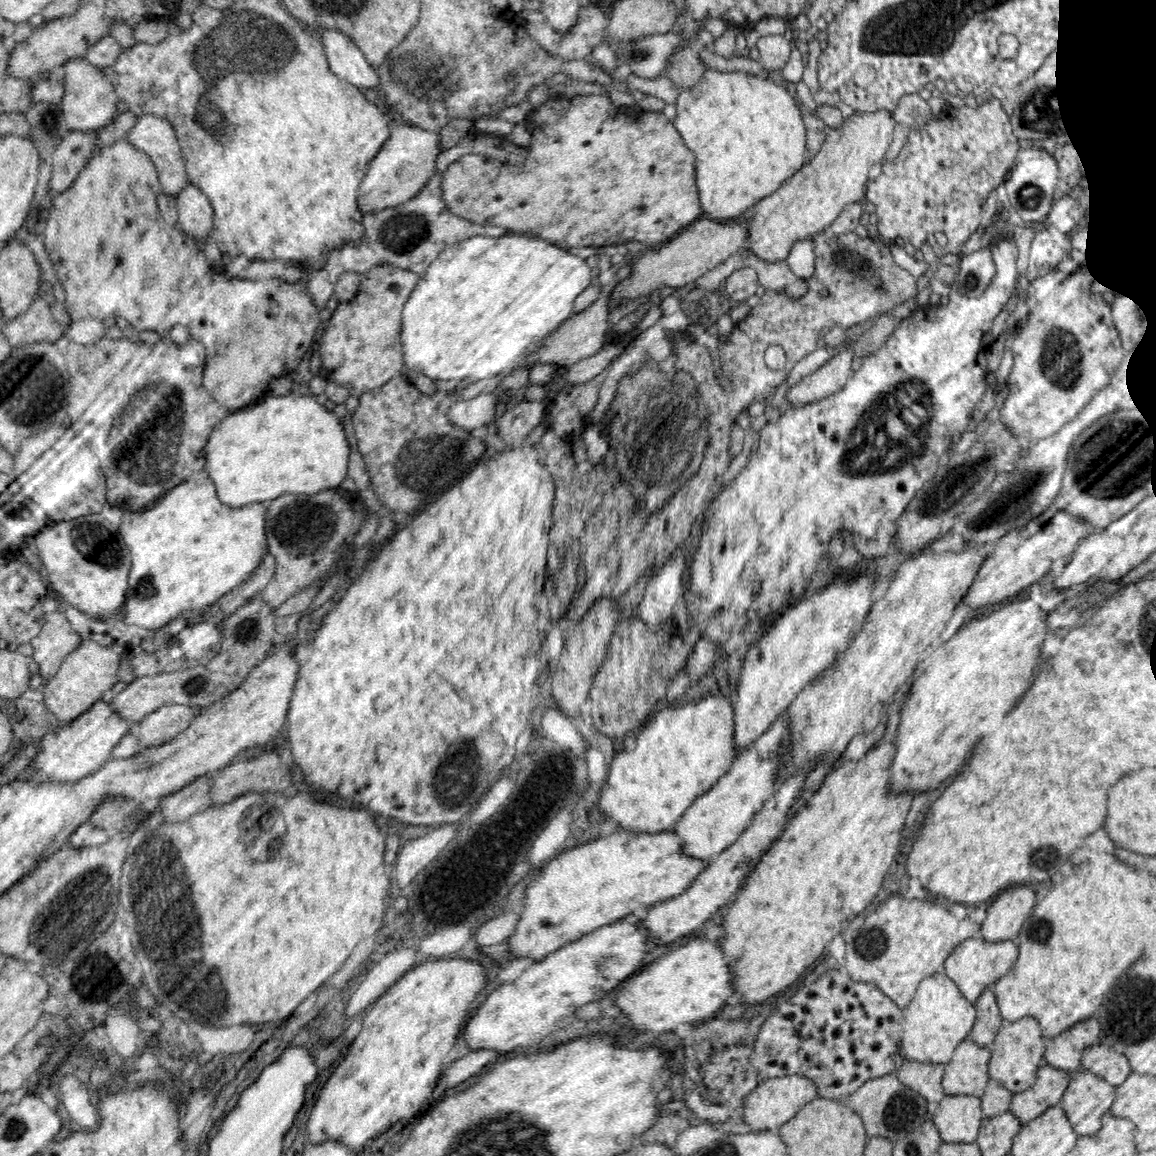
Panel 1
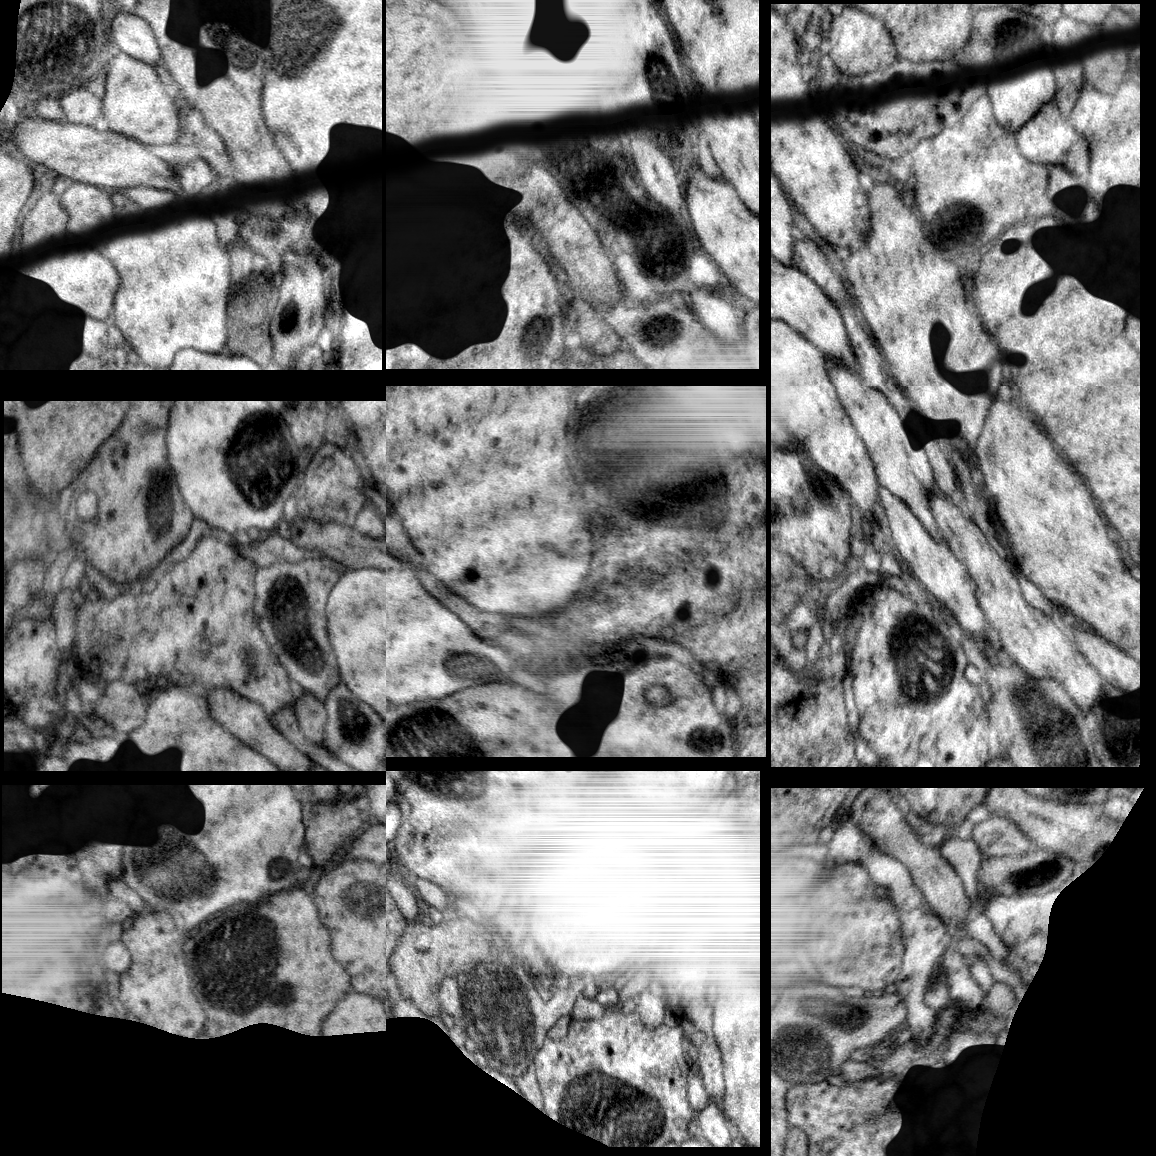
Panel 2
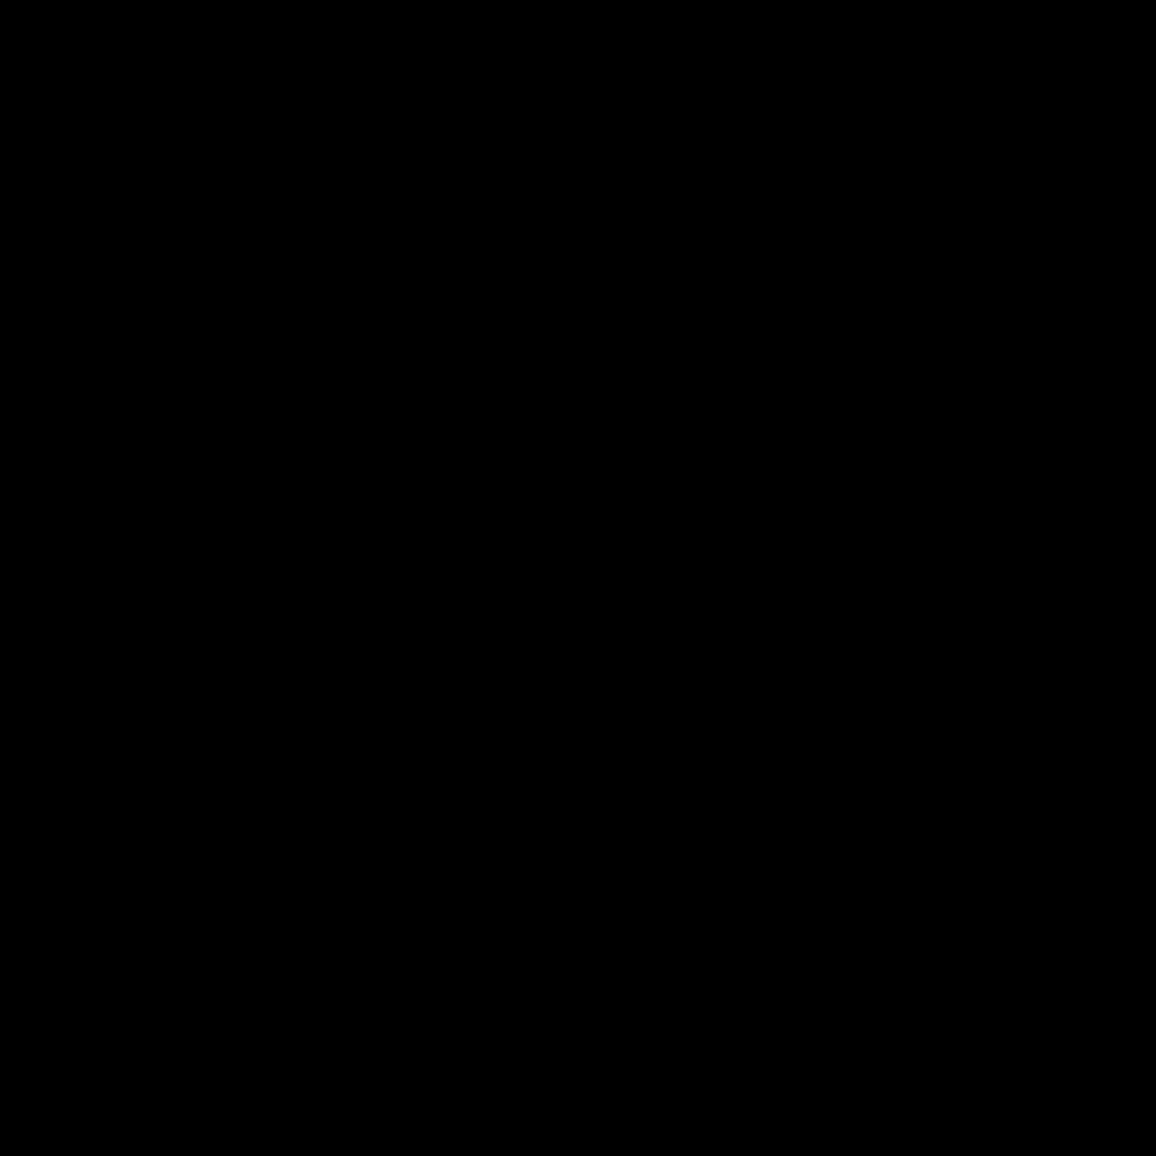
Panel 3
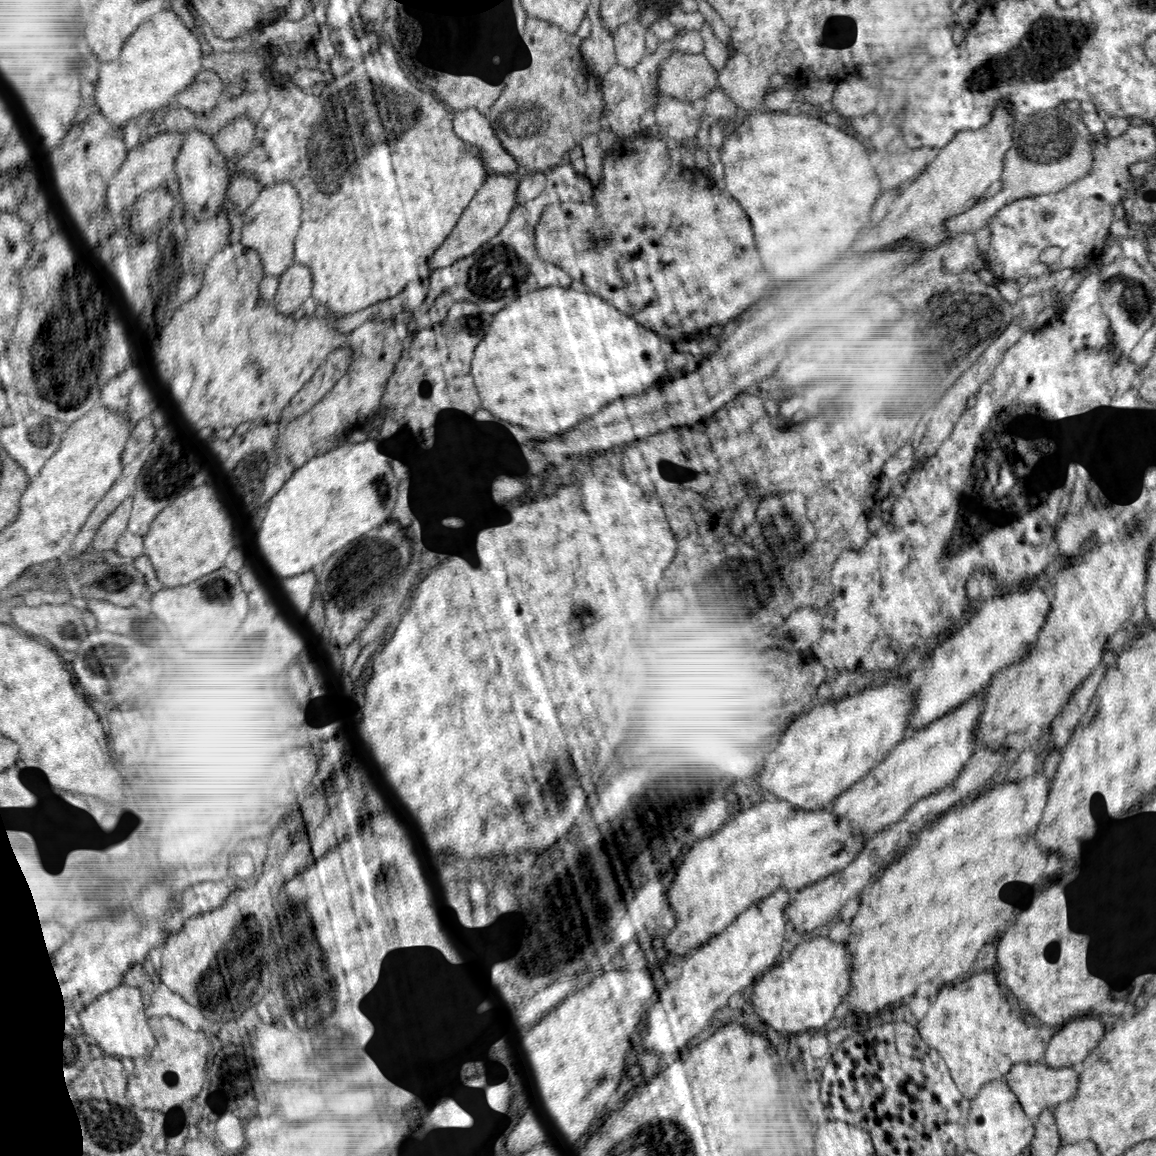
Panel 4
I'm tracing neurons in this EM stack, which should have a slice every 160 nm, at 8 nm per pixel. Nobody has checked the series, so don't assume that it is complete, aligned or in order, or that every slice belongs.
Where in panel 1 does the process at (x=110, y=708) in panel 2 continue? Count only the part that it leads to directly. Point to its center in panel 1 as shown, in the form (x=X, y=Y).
(x=195, y=215)

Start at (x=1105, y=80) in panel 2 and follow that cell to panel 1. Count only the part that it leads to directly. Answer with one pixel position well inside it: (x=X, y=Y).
(x=1016, y=1052)

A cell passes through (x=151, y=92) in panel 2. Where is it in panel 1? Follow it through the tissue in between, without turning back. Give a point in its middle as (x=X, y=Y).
(x=75, y=749)

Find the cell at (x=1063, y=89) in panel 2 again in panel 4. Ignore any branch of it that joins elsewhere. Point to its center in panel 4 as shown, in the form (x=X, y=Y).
(x=1046, y=1141)

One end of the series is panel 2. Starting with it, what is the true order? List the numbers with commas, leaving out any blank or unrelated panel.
2, 4, 1

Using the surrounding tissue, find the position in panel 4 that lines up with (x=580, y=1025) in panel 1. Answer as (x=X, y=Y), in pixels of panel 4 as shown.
(x=714, y=1037)

